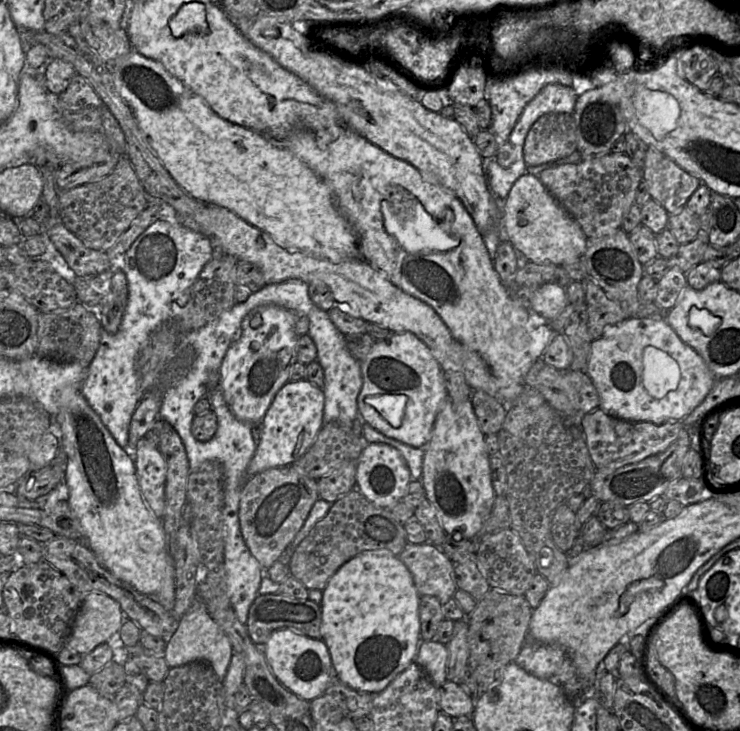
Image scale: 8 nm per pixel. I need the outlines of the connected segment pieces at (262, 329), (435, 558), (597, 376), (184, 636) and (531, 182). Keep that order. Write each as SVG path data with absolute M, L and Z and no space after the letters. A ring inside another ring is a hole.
M266 305L253 309L243 319L240 335L227 350L219 369L219 387L230 410L239 420L250 424L262 422L277 392L290 381L290 369L296 361L297 317L296 313L286 308Z
M407 543L399 555L410 571L420 596L436 597L445 604L458 589L454 581L454 563L432 543Z
M633 316L607 326L603 334L591 344L586 373L598 391L599 408L622 420L645 421L656 425L681 421L705 399L716 380L701 355L681 340L664 317ZM649 345L668 352L681 368L677 388L662 398L652 397L643 385L642 354Z
M195 598L190 609L178 620L175 633L166 643L164 658L170 668L195 661L205 661L223 681L233 653L234 649L227 634L211 618L202 601Z
M526 172L519 177L501 203L503 237L528 260L537 264L562 266L583 259L587 249L587 236L538 176Z

